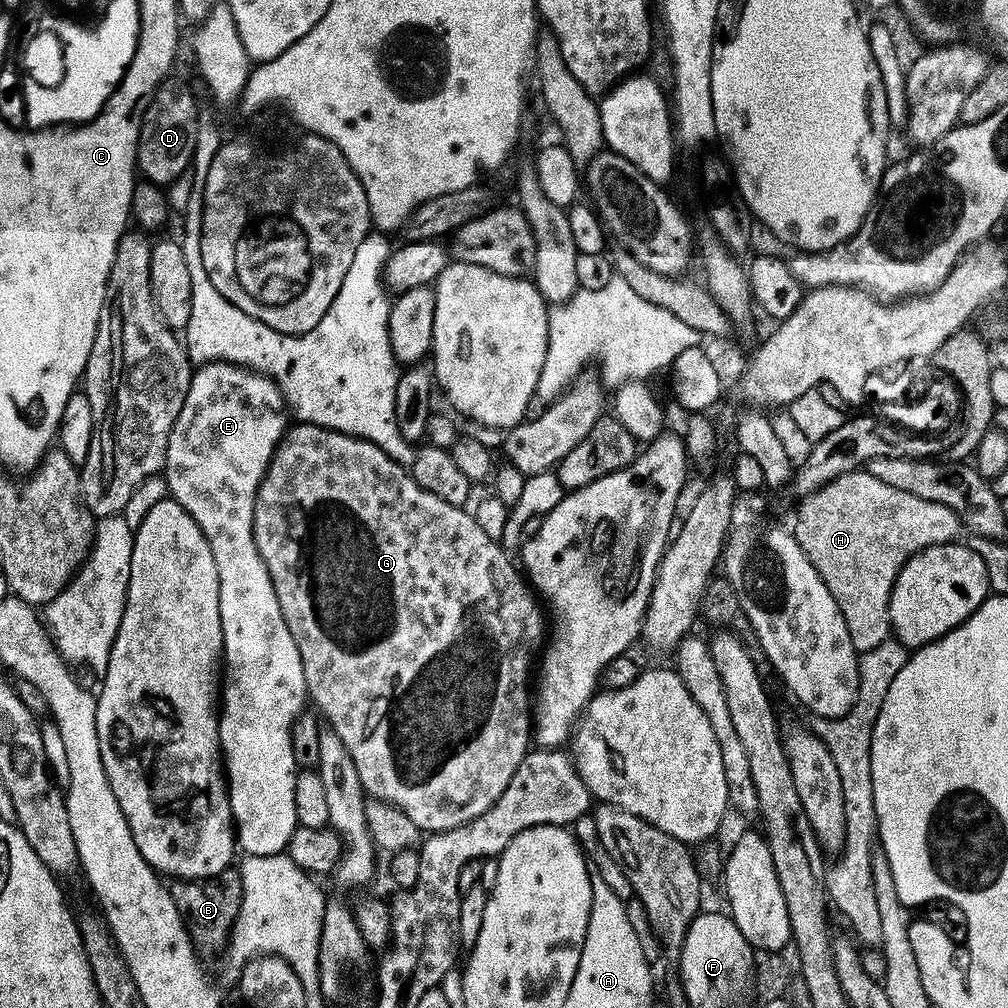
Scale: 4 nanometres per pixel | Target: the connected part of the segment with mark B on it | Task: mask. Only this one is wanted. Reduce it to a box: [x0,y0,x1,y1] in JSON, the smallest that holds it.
[167,866,242,953]

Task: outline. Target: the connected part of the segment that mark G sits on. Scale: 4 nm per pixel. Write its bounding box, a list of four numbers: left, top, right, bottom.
[254,422,546,834]

